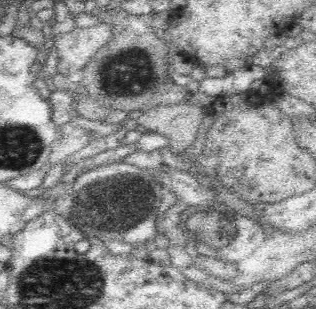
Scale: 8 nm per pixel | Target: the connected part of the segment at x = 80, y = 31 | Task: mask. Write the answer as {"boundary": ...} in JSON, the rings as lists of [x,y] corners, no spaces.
{"boundary":[[[100,20],[98,25],[75,28],[56,36],[54,47],[58,51],[59,73],[67,77],[81,71],[113,38],[111,23],[104,20]]]}

